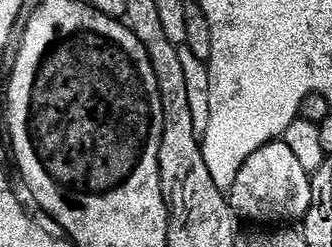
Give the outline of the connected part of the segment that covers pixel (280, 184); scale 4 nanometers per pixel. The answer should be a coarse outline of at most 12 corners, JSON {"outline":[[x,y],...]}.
{"outline":[[284,141],[247,157],[230,208],[257,225],[304,220],[310,172]]}

